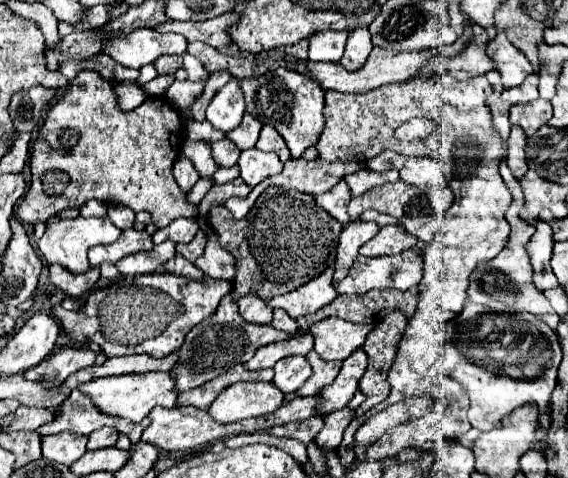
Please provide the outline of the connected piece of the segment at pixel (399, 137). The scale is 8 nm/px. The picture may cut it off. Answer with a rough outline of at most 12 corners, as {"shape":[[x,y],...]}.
{"shape":[[486,77],[326,91],[324,161],[434,157],[456,195],[424,247],[390,395],[434,399],[373,461],[470,429],[428,369],[510,233]]}

